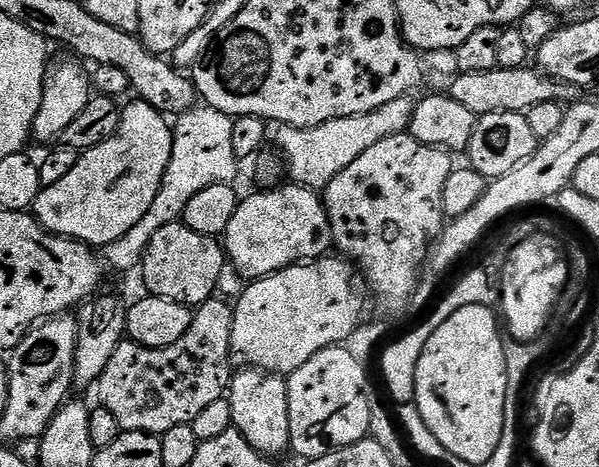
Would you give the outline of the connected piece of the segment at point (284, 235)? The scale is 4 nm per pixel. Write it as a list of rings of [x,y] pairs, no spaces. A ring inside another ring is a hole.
[[[289,185],[262,189],[259,195],[241,200],[224,236],[229,266],[243,280],[266,279],[285,267],[303,261],[321,259],[331,250],[330,222],[323,196],[317,190]]]

